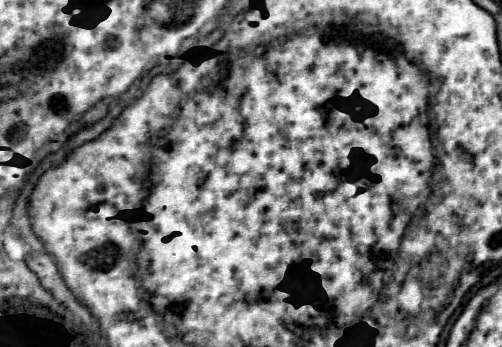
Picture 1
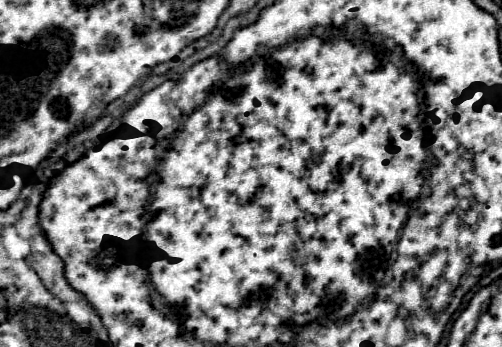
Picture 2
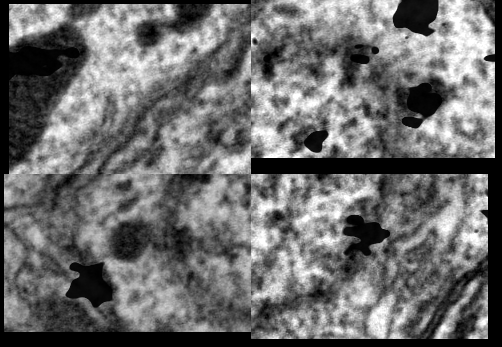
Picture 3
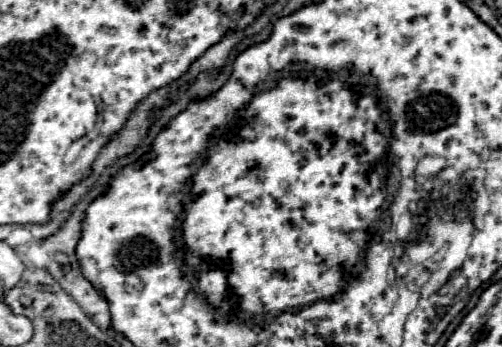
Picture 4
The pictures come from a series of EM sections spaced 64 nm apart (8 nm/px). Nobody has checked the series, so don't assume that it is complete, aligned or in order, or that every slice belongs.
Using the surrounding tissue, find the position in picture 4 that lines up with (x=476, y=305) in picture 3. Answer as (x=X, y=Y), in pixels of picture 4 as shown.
(x=491, y=313)

